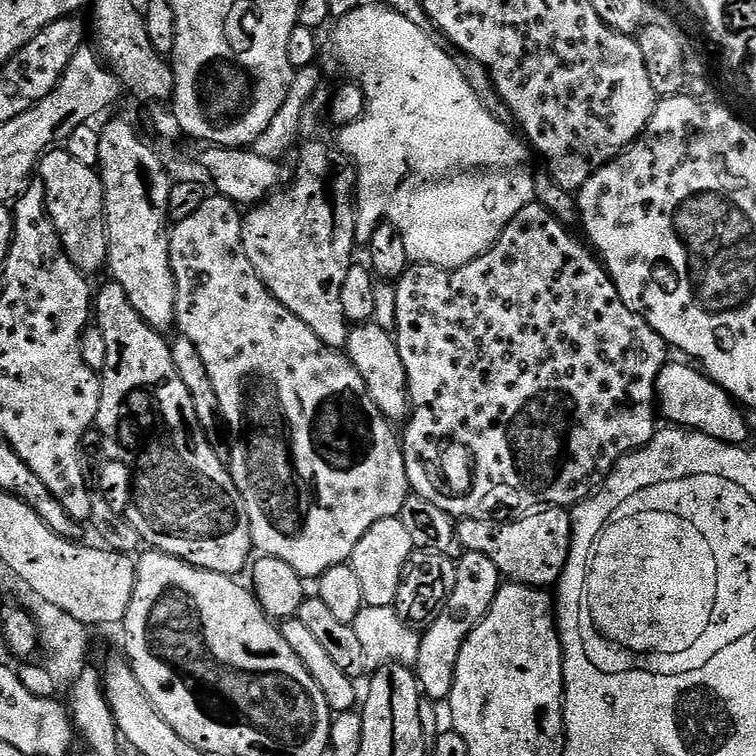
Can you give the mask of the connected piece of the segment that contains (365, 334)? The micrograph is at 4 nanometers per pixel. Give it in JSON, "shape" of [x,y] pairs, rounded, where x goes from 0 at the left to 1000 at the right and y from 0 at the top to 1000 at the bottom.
{"shape":[[[495,426],[462,433],[458,470],[462,479],[474,489],[474,495],[479,495],[479,505],[484,505],[489,526],[495,526],[495,537],[505,542],[509,553],[515,558],[538,557],[542,549],[540,501],[537,484],[532,484],[532,468],[526,468],[522,443],[505,437],[505,431]]]}

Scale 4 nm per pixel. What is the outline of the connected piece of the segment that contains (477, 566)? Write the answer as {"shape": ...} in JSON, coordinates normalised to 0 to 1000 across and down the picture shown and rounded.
{"shape":[[[614,730],[603,741],[603,763],[601,780],[590,796],[590,807],[574,817],[569,829],[560,832],[553,870],[548,880],[550,899],[556,903],[556,914],[571,926],[591,927],[601,907],[601,892],[606,881],[606,865],[611,865],[611,854],[616,844],[630,832],[632,823],[643,817],[653,791],[659,786],[664,763],[653,742],[643,738],[643,733]]]}

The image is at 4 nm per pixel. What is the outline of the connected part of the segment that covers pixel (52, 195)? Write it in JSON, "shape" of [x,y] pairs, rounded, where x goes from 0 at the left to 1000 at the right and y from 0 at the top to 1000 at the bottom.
{"shape":[[[65,198],[53,209],[50,238],[58,246],[63,287],[71,294],[85,335],[112,362],[123,362],[143,348],[143,311],[138,298],[138,247],[127,222],[103,214],[87,198]]]}

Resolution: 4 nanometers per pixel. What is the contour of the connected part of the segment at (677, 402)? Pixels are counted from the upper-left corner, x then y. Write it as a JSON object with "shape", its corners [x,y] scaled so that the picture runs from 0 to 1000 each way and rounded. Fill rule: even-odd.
{"shape":[[[885,479],[868,501],[868,537],[874,552],[885,562],[926,571],[958,587],[984,590],[991,586],[989,556],[983,550],[980,536],[955,511],[950,511],[925,485]]]}

